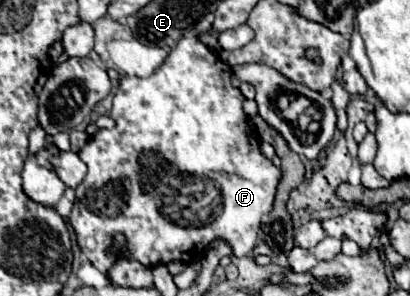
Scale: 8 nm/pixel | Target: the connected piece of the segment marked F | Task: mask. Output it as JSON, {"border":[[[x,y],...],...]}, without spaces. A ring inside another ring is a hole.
{"border":[[[184,37],[154,75],[146,79],[124,77],[120,81],[111,109],[111,114],[117,115],[116,127],[98,129],[78,153],[88,165],[88,175],[76,189],[78,217],[72,227],[82,253],[96,269],[108,273],[114,265],[116,255],[110,251],[116,233],[126,237],[126,257],[146,267],[166,265],[170,261],[192,263],[196,257],[202,257],[206,247],[216,239],[224,239],[236,257],[244,257],[254,249],[262,213],[268,213],[274,205],[282,169],[262,155],[250,119],[242,109],[244,95],[230,83],[230,77],[230,65],[196,37]],[[144,179],[152,179],[152,185],[146,187]],[[212,179],[220,187],[216,187]],[[154,193],[160,197],[162,205],[156,203]]]}

